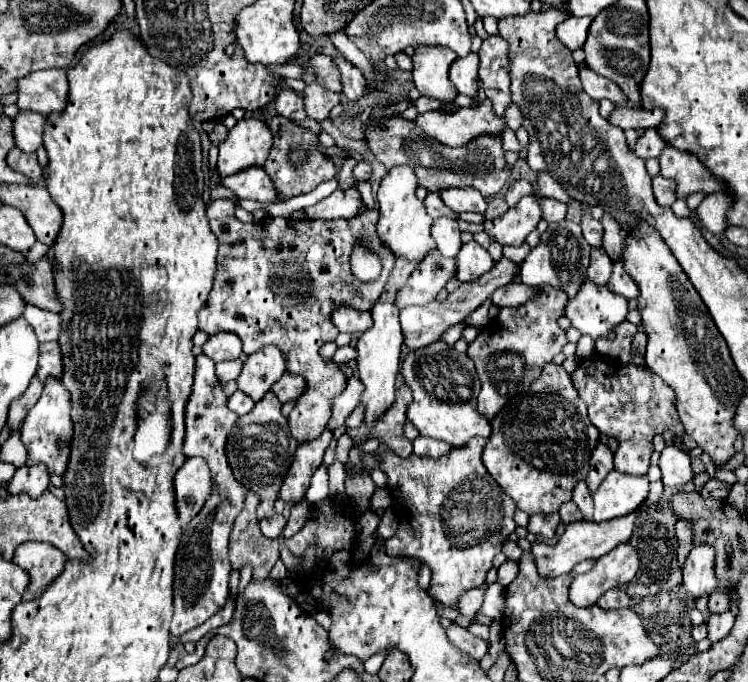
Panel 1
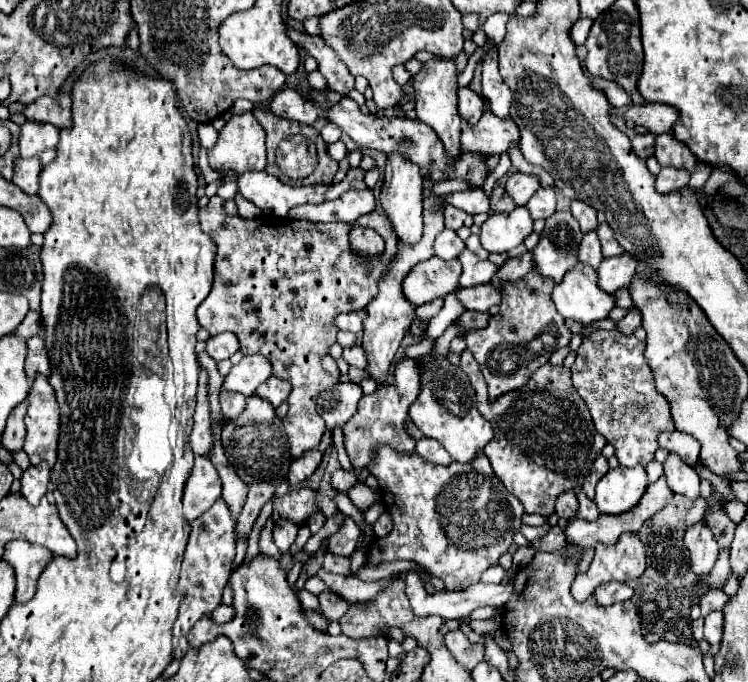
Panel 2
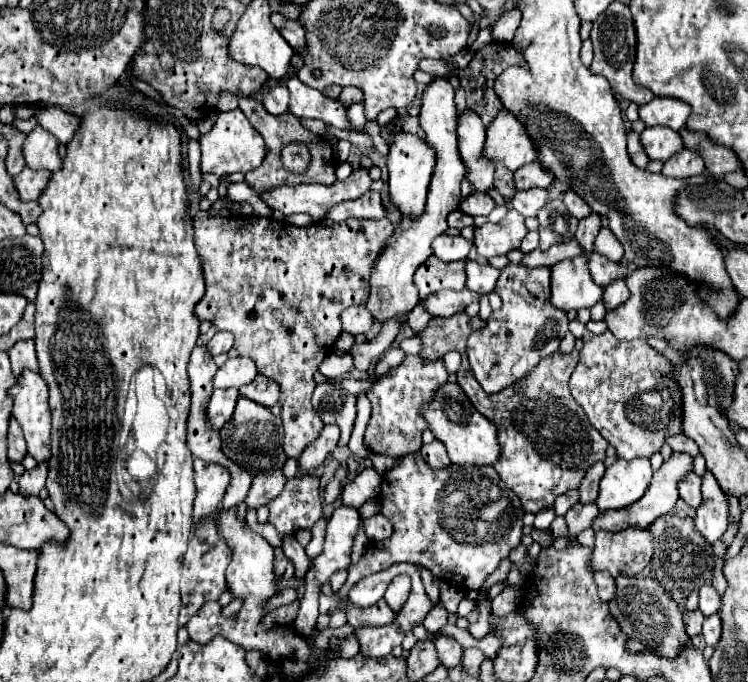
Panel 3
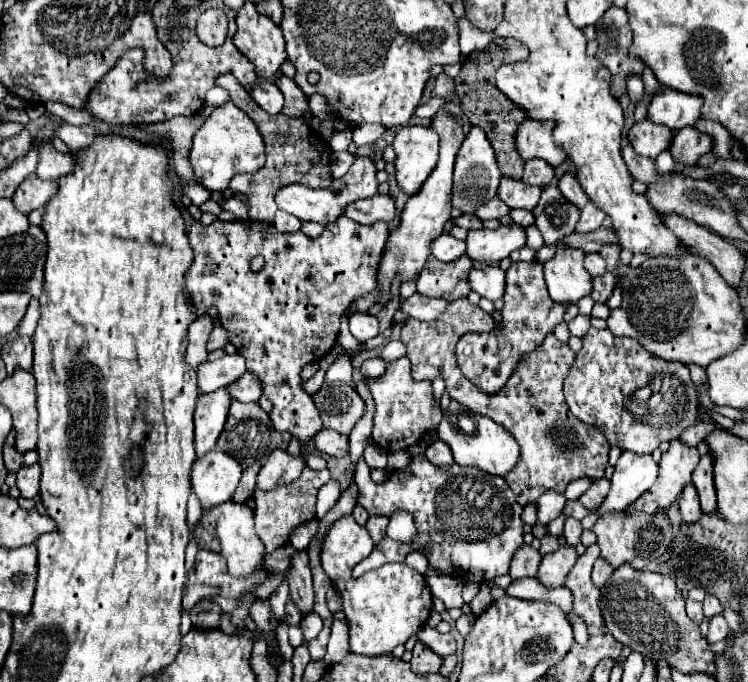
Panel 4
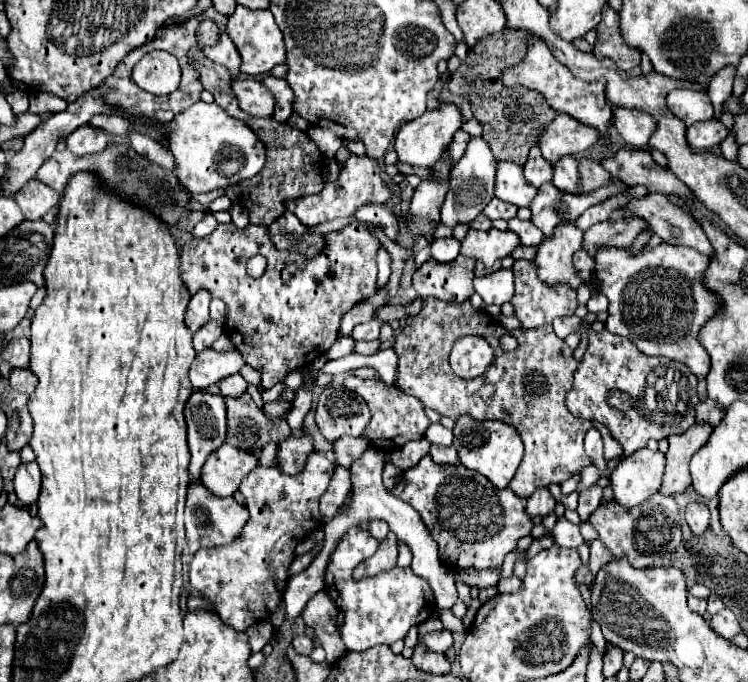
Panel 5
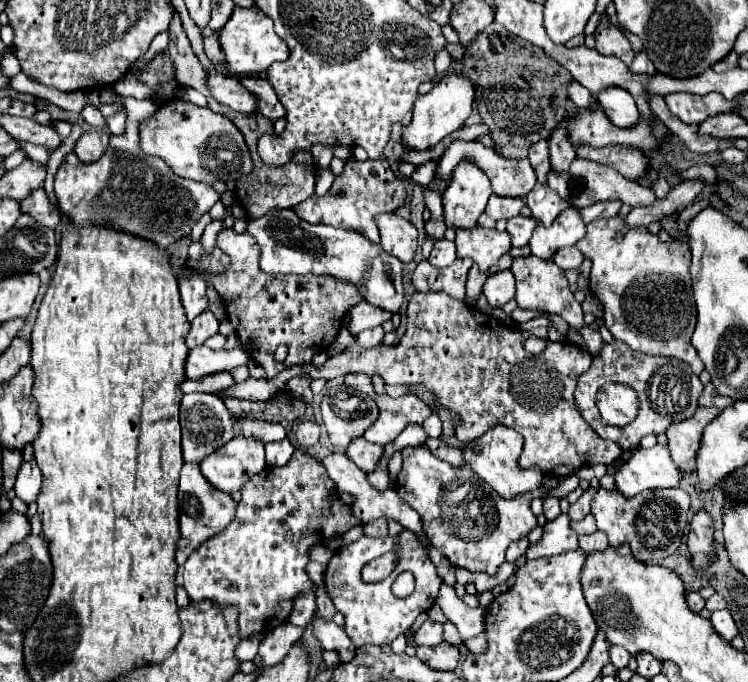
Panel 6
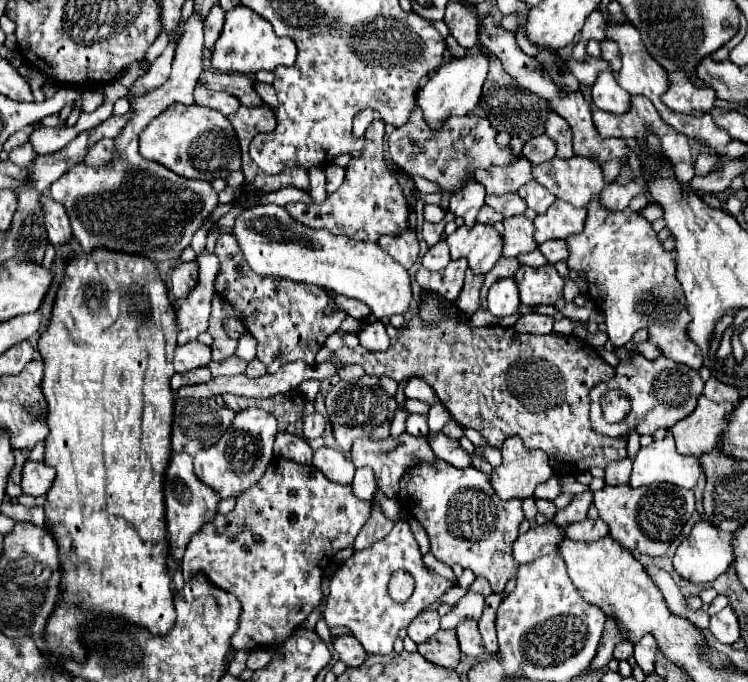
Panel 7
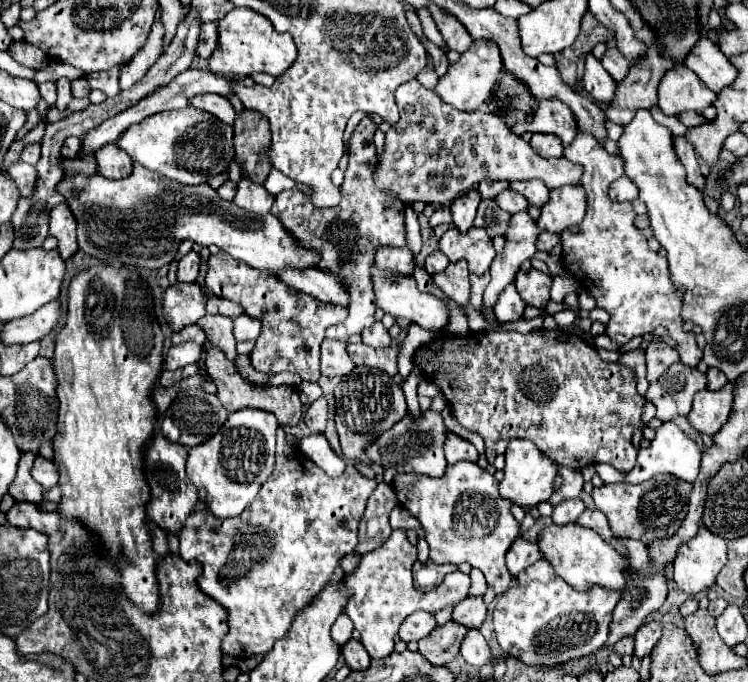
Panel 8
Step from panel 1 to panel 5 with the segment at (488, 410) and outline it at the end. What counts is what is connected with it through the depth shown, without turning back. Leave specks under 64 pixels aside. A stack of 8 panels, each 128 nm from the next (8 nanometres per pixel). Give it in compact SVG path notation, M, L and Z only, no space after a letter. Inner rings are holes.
M516 260L512 266L514 272L514 284L516 284L516 292L510 300L512 308L514 308L514 316L520 320L522 328L540 328L544 324L550 324L554 318L560 316L572 316L578 302L576 302L576 292L570 286L564 284L556 284L556 286L546 286L544 282L540 282L538 274L536 274L536 264L528 262L528 260ZM462 336L454 342L450 366L460 378L476 378L494 362L492 346L480 336Z

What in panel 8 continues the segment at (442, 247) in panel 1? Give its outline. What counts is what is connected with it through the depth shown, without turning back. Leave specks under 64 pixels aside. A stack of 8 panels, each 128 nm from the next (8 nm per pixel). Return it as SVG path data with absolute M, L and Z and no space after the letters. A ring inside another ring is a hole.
M440 250L432 252L432 254L426 258L426 272L428 272L428 274L438 274L438 272L442 272L446 266L448 266L448 258L446 258L446 254L440 252Z

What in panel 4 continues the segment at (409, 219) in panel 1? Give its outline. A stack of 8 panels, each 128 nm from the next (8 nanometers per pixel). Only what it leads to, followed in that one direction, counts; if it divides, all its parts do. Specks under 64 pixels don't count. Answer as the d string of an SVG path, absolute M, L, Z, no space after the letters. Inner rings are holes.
M362 124L353 129L353 142L357 146L372 144L377 140L377 131L386 131L387 129L381 124ZM404 126L396 132L392 146L396 150L396 180L398 188L414 196L426 182L438 162L438 134L430 126Z

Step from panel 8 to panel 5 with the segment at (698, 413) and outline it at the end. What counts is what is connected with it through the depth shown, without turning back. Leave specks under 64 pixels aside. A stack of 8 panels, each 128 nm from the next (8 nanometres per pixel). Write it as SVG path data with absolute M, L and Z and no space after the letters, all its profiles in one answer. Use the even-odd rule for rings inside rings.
M692 426L680 436L668 438L670 448L666 452L666 468L664 468L664 482L660 484L660 494L680 494L690 486L690 472L688 464L692 456L706 444L708 434L712 434L712 426Z

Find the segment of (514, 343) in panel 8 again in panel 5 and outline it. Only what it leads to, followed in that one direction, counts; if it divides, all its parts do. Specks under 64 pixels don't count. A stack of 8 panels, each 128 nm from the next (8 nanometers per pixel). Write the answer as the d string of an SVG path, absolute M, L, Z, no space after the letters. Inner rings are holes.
M424 298L422 312L418 316L410 316L406 320L406 326L402 328L402 332L398 334L398 338L394 342L394 350L400 358L400 362L398 362L398 386L400 386L402 392L406 392L410 396L416 396L424 406L434 408L438 414L450 416L452 420L458 418L460 414L470 414L476 420L504 420L504 422L508 422L510 426L514 426L518 430L518 436L524 442L524 458L522 458L522 464L516 470L516 476L510 482L510 488L520 498L528 498L534 490L546 488L552 482L562 484L564 480L578 474L586 466L584 434L590 428L600 430L600 434L604 438L604 460L606 462L612 460L612 458L622 458L622 446L612 438L612 434L608 432L608 428L604 424L594 424L590 420L580 420L580 418L574 418L568 412L564 398L566 398L568 388L572 388L572 374L574 374L578 362L572 356L572 348L554 334L550 324L542 326L542 328L536 328L536 330L522 330L522 328L506 330L492 316L488 316L484 310L476 310L470 304L470 300L466 300L462 304L456 304L456 302L442 302L438 298ZM466 334L482 336L494 346L496 360L488 368L484 378L462 380L460 376L452 374L452 368L448 364L450 348L460 336L466 336ZM504 334L510 334L518 340L516 350L512 350L512 352L502 350L500 338Z

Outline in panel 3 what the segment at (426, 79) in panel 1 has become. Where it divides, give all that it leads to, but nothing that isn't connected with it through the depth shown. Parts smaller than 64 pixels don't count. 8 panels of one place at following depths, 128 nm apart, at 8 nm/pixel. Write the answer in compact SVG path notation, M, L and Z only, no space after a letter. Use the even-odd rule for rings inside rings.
M438 76L434 78L424 94L422 94L422 106L420 106L420 126L426 134L426 142L436 150L436 168L432 172L430 188L428 188L428 202L426 202L426 212L420 220L416 222L406 222L396 228L392 238L388 238L386 248L382 250L374 270L372 270L372 290L370 298L366 302L368 312L384 324L390 318L396 318L400 328L406 326L406 318L412 312L412 308L420 302L418 290L414 286L414 272L416 268L426 262L428 256L432 256L432 240L448 230L446 218L452 210L458 208L462 196L460 196L460 182L464 178L464 162L460 162L460 150L458 150L458 138L456 138L456 128L458 128L458 112L454 104L454 86L450 84L448 78Z

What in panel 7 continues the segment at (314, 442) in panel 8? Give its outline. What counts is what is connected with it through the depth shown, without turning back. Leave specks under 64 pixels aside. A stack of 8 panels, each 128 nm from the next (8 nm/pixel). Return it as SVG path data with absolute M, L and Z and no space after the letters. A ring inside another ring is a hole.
M318 448L314 450L314 460L312 464L332 482L338 484L350 484L354 478L354 464L352 460L348 460L344 454L340 454L340 450L332 450L332 448Z

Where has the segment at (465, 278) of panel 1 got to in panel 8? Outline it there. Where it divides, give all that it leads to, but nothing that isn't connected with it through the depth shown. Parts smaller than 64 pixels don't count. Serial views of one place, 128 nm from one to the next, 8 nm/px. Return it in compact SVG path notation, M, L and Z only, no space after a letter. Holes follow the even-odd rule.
M508 284L502 292L500 298L494 304L494 314L500 322L516 322L522 318L526 304L520 298L520 294L516 294L516 286Z

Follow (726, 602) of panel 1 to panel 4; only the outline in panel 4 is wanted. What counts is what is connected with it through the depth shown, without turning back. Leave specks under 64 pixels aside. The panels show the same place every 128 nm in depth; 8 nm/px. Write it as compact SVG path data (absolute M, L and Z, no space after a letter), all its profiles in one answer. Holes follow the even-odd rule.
M706 594L706 598L704 598L702 604L704 604L704 616L706 618L722 614L722 604L720 604L720 600L714 594Z

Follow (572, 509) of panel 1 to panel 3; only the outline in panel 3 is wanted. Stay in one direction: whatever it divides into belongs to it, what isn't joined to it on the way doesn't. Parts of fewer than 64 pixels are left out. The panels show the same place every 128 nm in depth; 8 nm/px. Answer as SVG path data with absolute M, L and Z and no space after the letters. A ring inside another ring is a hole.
M568 490L560 498L556 498L554 510L556 510L558 516L564 516L576 502L578 502L578 490Z

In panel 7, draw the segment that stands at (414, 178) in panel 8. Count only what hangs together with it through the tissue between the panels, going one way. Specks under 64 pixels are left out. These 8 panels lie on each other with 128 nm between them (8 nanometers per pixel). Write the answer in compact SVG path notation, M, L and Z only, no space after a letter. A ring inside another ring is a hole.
M416 106L408 124L394 128L388 138L388 146L392 160L408 176L420 174L432 182L438 182L442 190L456 192L476 168L486 170L490 166L508 166L508 162L514 160L510 148L500 148L496 144L496 134L498 132L490 126L488 118L480 116L452 116L444 122L440 132L432 134L432 130L422 118L422 112ZM552 158L540 166L532 166L534 180L548 188L556 198L574 206L588 206L608 184L598 162L588 158Z

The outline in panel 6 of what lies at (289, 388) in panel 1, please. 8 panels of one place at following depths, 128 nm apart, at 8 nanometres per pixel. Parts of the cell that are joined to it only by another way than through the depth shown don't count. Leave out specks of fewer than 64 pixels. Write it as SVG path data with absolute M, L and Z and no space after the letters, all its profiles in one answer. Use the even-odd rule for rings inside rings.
M220 372L220 374L212 374L200 380L186 380L180 384L182 392L224 392L228 388L232 388L236 382L232 378L232 374L228 372Z

